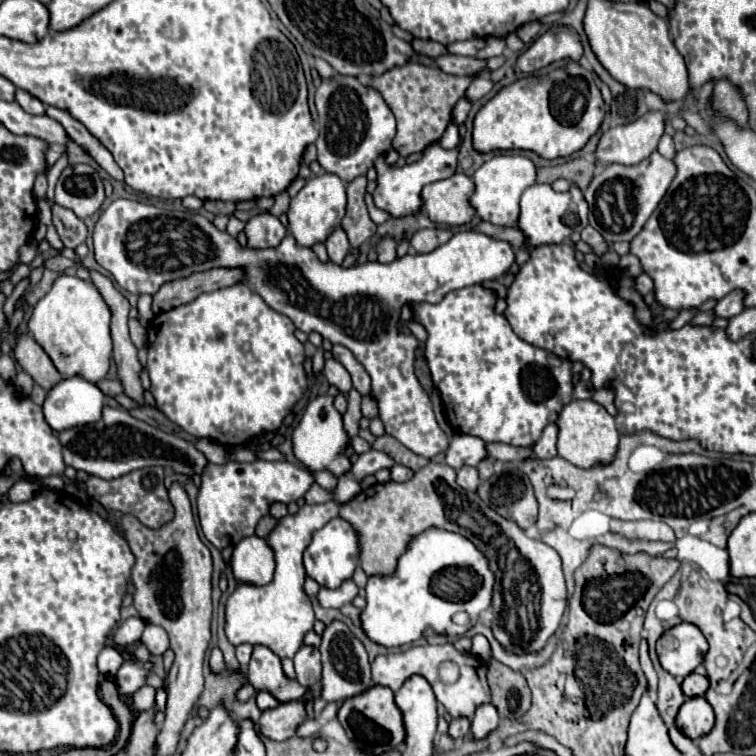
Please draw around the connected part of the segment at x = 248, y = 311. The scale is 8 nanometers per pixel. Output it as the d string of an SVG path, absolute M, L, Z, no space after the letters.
M234 284L200 294L190 304L156 314L148 324L150 392L156 408L184 432L210 438L224 446L242 446L252 438L280 428L284 416L308 388L304 372L304 346L294 336L288 316L268 308L248 284Z

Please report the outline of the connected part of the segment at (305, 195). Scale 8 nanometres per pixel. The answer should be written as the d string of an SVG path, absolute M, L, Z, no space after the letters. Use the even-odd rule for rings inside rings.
M330 172L322 176L312 176L306 180L304 188L290 200L288 220L290 220L290 234L296 238L300 246L312 246L316 242L324 242L336 226L340 226L346 212L346 186L344 182Z

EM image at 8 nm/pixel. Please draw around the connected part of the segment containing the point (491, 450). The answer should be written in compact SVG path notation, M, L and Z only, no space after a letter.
M488 444L488 454L490 458L496 458L500 462L520 462L526 458L532 458L532 446L526 448L518 448L518 446L510 446L510 444Z

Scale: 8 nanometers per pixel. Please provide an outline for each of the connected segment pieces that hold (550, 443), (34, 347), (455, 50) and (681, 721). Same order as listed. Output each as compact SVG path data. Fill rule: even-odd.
M548 424L548 428L544 428L540 440L534 444L534 454L538 458L554 458L556 452L556 440L558 440L558 428L556 424Z
M20 334L14 346L14 358L28 372L34 382L38 382L44 390L50 390L54 384L62 380L60 372L54 368L48 354L38 346L38 342L30 334Z
M472 38L472 40L464 40L464 42L452 42L446 46L446 50L450 54L458 54L458 56L476 56L476 52L484 46L482 38Z
M688 698L676 716L676 726L688 736L688 738L700 738L708 734L714 726L714 710L706 702L706 698Z

